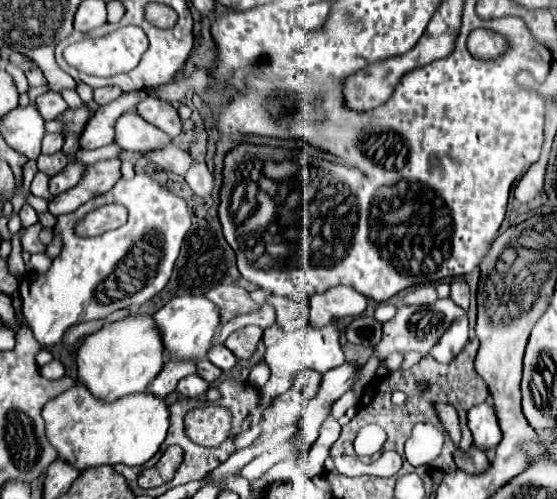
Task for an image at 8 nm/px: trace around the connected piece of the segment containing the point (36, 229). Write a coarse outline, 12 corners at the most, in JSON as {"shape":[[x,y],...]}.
{"shape":[[41,224],[21,232],[23,250],[35,254],[45,252],[45,246],[39,242]]}

